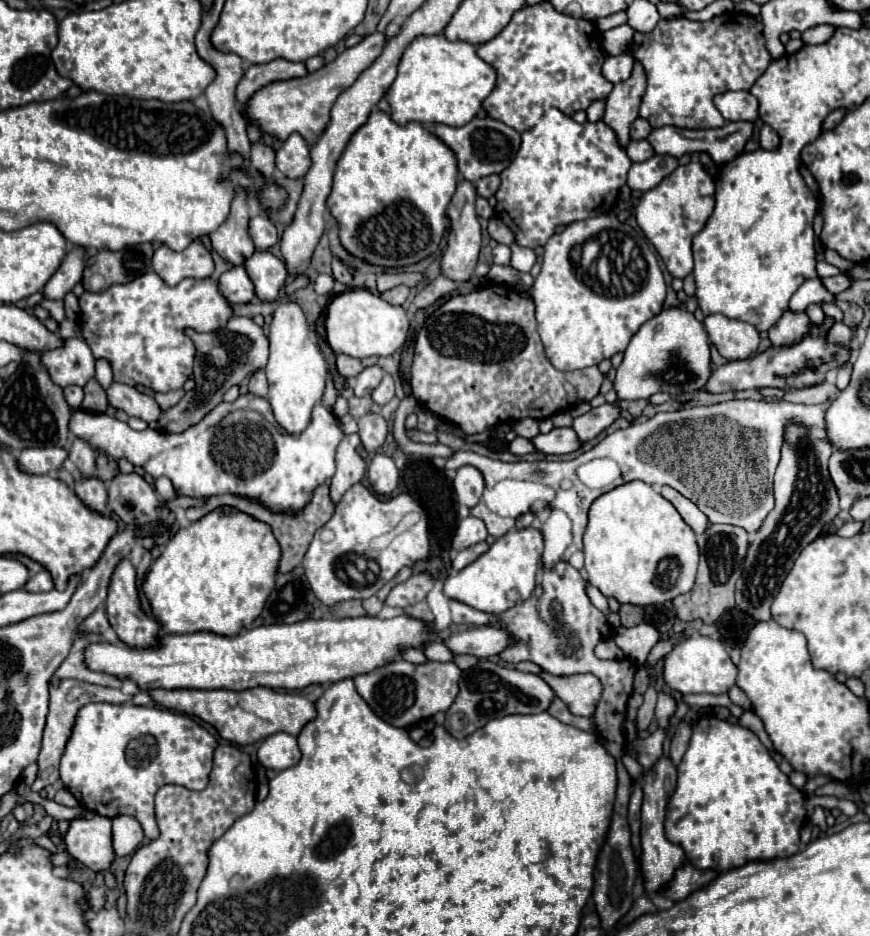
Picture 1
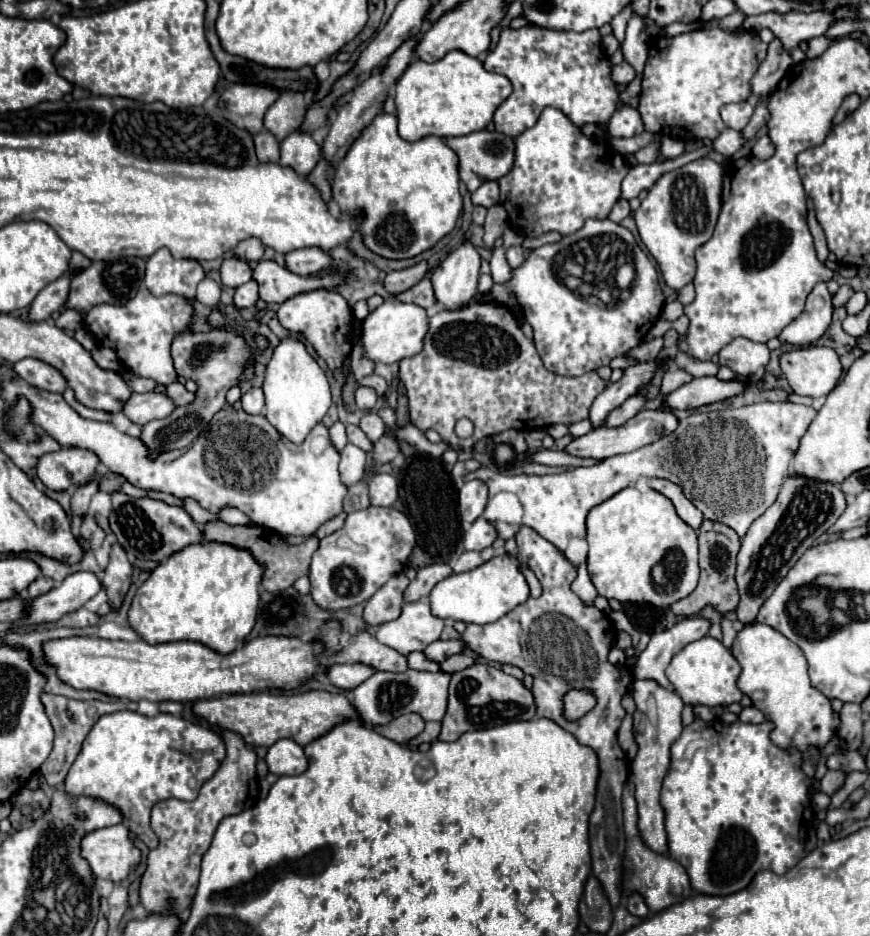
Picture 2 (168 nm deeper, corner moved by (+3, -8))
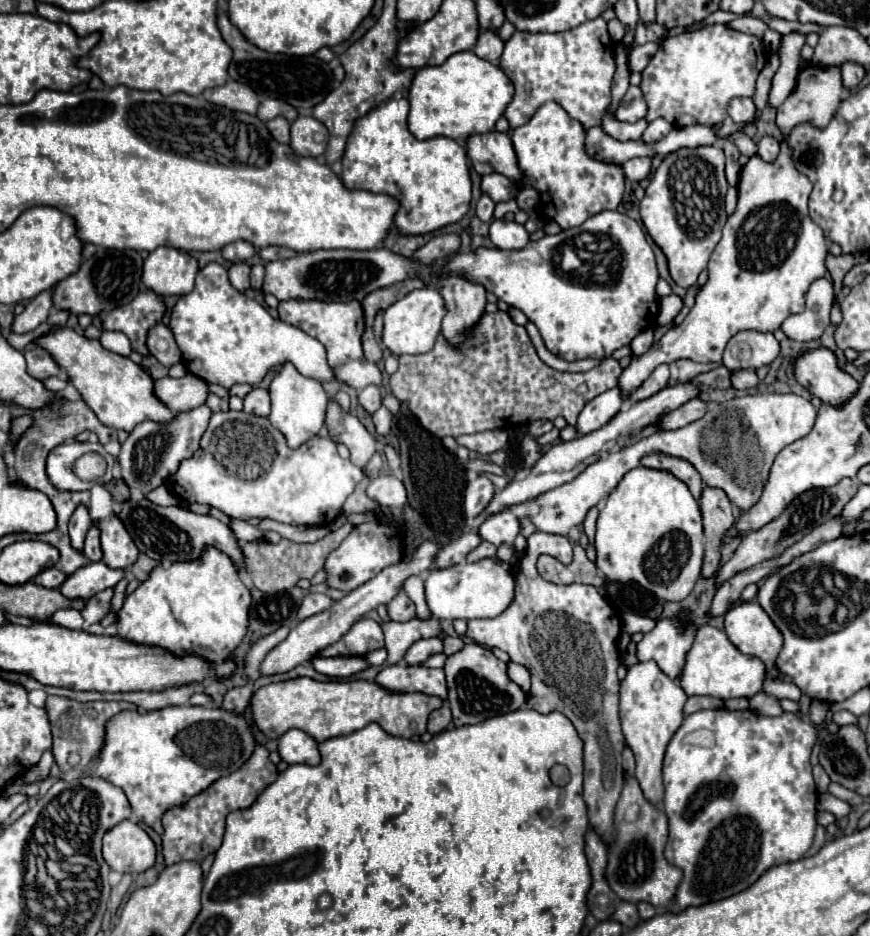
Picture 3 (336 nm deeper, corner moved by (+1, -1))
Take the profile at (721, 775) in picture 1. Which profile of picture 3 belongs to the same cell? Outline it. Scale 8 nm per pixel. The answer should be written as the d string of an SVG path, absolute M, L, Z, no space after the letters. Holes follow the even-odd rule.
M710 709L684 719L664 757L664 811L670 829L664 855L684 871L672 911L736 895L772 865L804 857L816 829L818 793L810 763L814 743L816 727L796 713L764 717L750 709ZM698 731L710 731L710 745L686 743L698 741Z

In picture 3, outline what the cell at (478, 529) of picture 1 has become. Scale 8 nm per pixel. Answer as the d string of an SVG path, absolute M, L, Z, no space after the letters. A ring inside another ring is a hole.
M504 509L500 513L494 513L486 517L478 529L478 535L484 541L490 541L494 545L502 543L514 543L514 537L520 533L520 523L518 519L510 513L510 509Z

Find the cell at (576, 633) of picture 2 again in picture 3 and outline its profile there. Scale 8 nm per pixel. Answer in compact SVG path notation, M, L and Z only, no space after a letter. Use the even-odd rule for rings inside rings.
M542 531L532 533L528 537L528 547L520 559L520 569L514 571L516 597L512 605L496 619L470 619L466 635L476 643L494 643L494 647L506 651L514 663L528 667L528 671L532 673L532 691L528 693L528 703L526 703L528 709L534 709L538 713L560 711L574 723L580 739L584 741L584 801L588 805L588 819L592 829L604 839L604 843L610 843L612 815L624 783L624 773L622 773L624 735L618 715L620 683L616 677L616 669L620 665L620 651L616 643L622 633L622 621L620 615L604 601L604 597L598 593L596 587L556 585L542 579L536 569L536 561L544 553L566 565L572 561L572 545L566 537Z

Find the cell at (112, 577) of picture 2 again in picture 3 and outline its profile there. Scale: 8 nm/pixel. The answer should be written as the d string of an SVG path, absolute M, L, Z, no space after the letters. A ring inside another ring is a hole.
M116 515L110 521L96 523L100 527L100 541L102 541L102 553L104 563L112 569L128 569L138 559L138 547L132 543L132 537L128 535L126 527L116 519Z

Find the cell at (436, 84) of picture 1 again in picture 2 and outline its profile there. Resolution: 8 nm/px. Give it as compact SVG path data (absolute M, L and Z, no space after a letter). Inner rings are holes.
M460 50L448 52L438 62L422 62L414 60L408 70L398 78L396 82L396 108L398 108L398 132L404 140L414 142L424 136L438 136L438 138L450 138L450 136L464 136L476 130L484 130L494 116L494 110L512 94L512 84L506 76L484 70L482 62L478 58L472 58Z

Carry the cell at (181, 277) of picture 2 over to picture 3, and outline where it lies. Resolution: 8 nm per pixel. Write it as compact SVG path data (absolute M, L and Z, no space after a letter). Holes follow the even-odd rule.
M158 247L144 261L142 283L158 295L188 295L200 271L198 261L178 249Z

